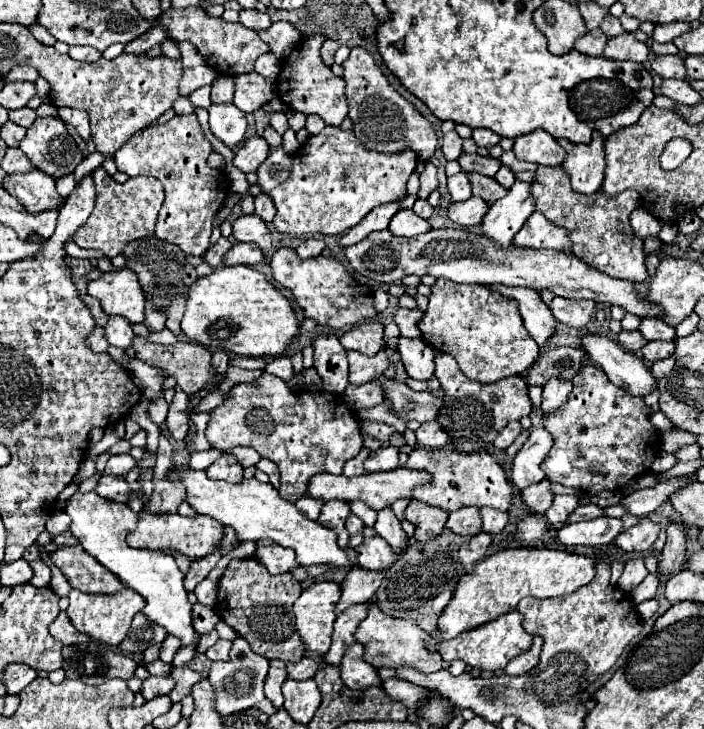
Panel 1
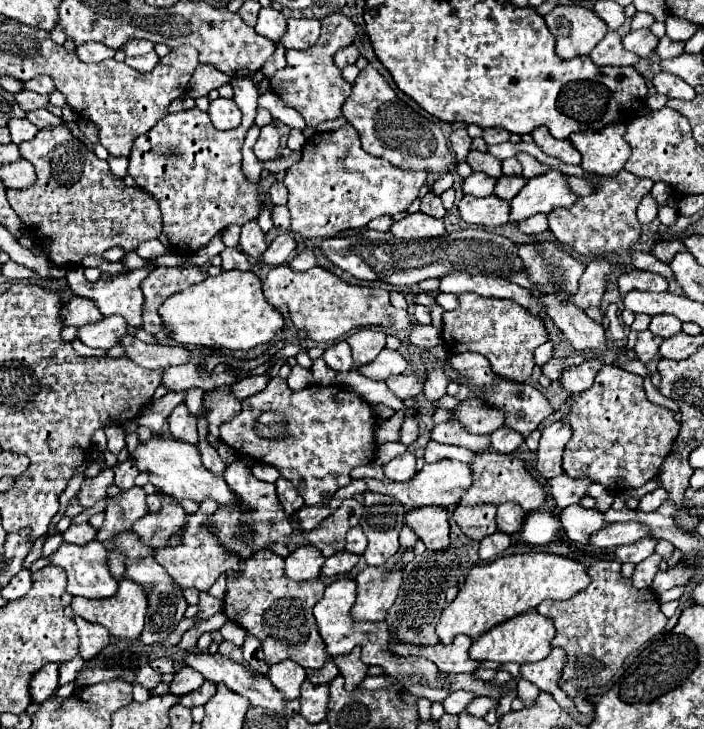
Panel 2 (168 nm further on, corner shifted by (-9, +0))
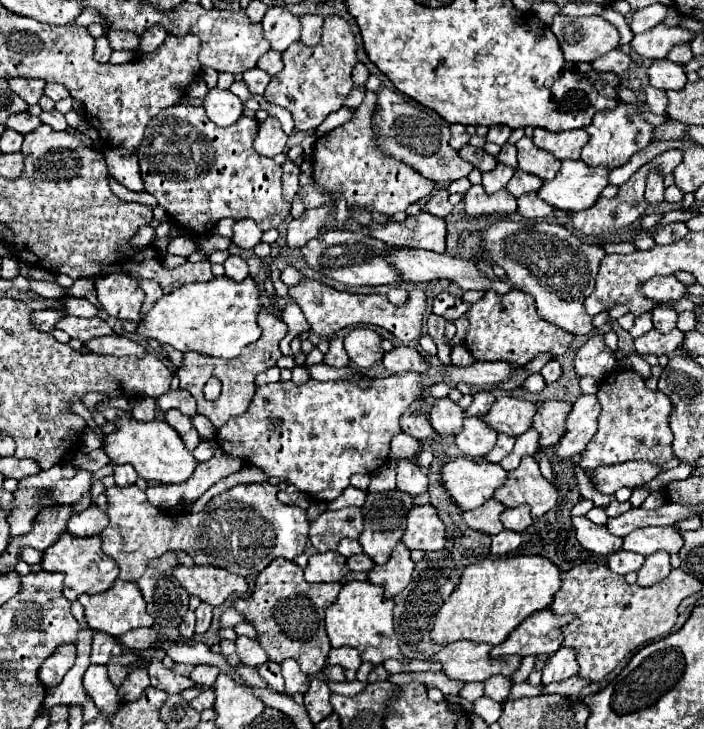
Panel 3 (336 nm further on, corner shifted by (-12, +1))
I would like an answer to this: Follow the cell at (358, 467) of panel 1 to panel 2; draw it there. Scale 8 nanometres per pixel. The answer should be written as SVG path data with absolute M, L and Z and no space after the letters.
M375 460L369 462L369 464L365 464L365 466L361 466L361 468L351 470L351 478L377 478L377 480L385 480L383 468Z

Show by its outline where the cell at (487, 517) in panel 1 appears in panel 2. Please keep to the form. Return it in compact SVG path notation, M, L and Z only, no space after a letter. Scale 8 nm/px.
M507 502L497 506L497 530L505 532L505 534L513 534L521 528L525 520L525 512L515 504L515 502Z

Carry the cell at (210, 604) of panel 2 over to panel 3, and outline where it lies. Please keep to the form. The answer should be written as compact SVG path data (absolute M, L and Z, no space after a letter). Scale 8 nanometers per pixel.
M200 603L196 613L196 633L206 633L212 623L212 607L206 603Z

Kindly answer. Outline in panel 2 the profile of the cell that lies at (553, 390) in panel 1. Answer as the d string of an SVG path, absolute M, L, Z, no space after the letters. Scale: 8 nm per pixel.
M589 358L589 360L585 360L581 366L565 368L565 372L563 372L563 376L561 376L561 388L567 390L569 394L587 390L587 388L593 384L593 378L595 378L595 374L599 372L601 366L603 366L601 360Z

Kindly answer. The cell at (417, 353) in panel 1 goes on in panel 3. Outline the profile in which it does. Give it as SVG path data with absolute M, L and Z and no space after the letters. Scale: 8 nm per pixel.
M448 397L436 399L430 411L430 423L438 433L438 437L448 437L448 435L454 437L462 429L462 421L464 421L464 411L454 401L450 401Z

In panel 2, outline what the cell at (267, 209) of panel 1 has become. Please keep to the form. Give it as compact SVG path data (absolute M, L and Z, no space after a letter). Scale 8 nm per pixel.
M273 182L271 188L269 188L269 196L271 196L271 202L275 206L281 206L281 204L287 204L287 188L283 182Z

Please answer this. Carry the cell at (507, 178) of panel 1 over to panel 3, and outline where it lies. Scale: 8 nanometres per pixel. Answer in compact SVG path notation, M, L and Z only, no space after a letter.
M506 143L506 145L502 147L500 155L498 155L498 161L502 161L502 163L506 163L506 165L516 167L516 145Z

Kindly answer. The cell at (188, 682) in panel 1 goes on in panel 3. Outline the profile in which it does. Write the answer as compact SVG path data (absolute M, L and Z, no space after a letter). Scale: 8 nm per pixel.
M204 689L196 699L190 701L190 705L196 711L204 711L204 709L212 709L214 707L214 701L216 701L216 693L212 689Z

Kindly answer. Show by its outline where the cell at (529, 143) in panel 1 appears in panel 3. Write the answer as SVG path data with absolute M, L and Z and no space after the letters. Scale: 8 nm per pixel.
M538 127L534 131L534 143L552 153L558 159L580 159L580 149L588 143L588 133L584 129L576 129L576 131L560 131L560 133L552 133L546 131L542 127Z

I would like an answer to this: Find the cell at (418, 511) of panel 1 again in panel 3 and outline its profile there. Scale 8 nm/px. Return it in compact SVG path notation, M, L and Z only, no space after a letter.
M416 505L408 513L402 543L412 551L438 551L446 543L446 529L432 505Z

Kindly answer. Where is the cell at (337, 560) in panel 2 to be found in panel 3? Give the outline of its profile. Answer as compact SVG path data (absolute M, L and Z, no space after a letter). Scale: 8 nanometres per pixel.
M360 553L360 555L348 557L348 567L350 567L352 571L364 571L364 573L368 573L368 571L374 567L374 561L372 561L368 555Z

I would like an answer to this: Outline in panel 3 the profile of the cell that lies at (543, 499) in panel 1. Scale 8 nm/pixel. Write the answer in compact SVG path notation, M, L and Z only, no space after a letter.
M628 461L620 465L608 465L590 471L590 479L596 479L594 487L606 495L616 493L620 487L638 487L652 481L662 471L662 465L648 461Z

